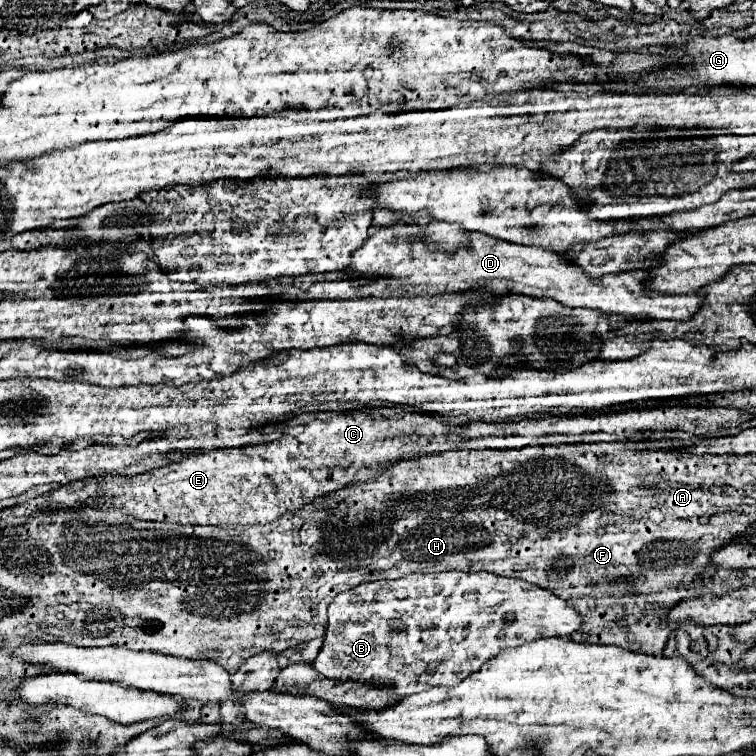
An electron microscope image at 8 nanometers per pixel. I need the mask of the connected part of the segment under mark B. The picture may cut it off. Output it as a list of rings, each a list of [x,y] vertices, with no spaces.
[[[447,571],[435,575],[409,573],[395,581],[363,583],[351,591],[339,593],[335,599],[347,599],[347,613],[345,601],[339,601],[339,609],[329,613],[325,643],[313,661],[313,667],[327,679],[361,681],[373,687],[393,687],[397,689],[397,697],[401,701],[429,687],[459,685],[467,675],[475,673],[485,661],[503,649],[541,637],[569,637],[583,627],[583,617],[571,607],[571,603],[559,599],[549,589],[485,571]]]

